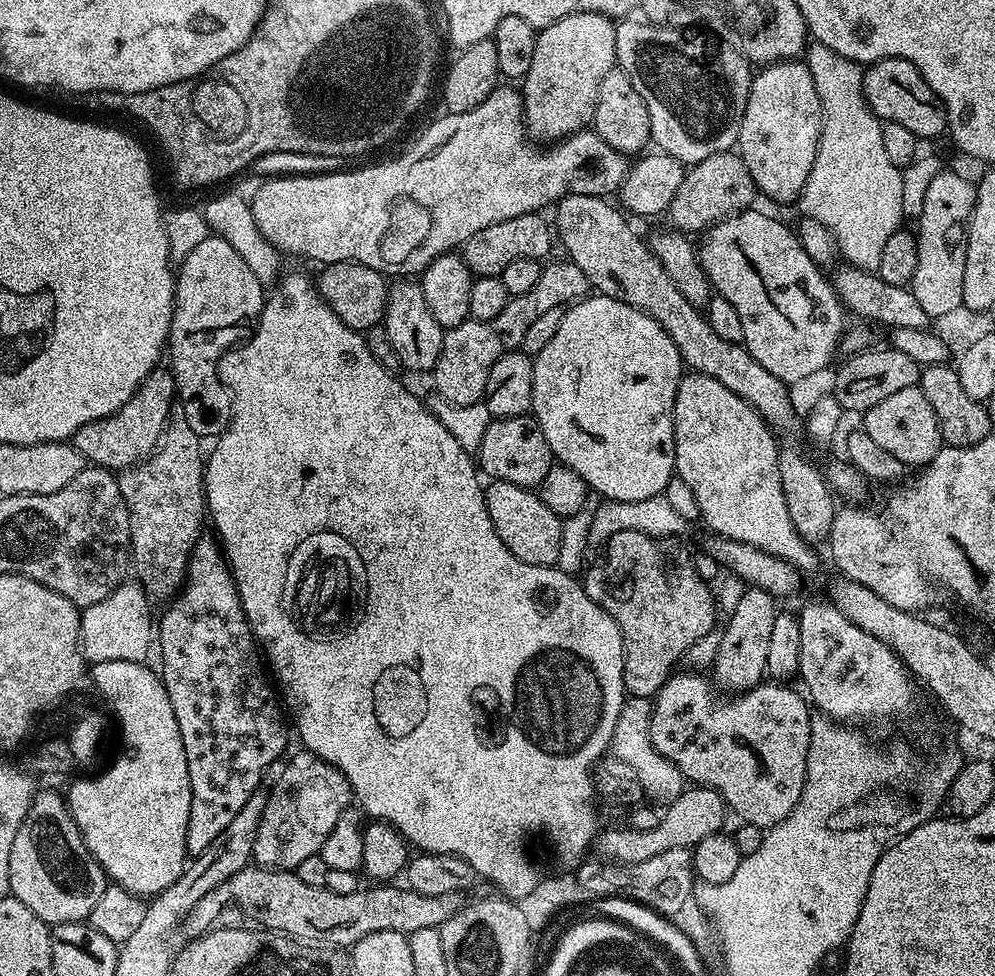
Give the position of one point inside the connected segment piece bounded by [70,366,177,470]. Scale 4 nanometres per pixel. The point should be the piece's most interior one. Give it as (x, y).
(116, 442)

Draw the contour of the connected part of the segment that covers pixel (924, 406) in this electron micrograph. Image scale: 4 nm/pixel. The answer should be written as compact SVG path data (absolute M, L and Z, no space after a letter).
M919 386L897 390L890 394L890 398L882 398L878 406L874 406L869 412L863 413L862 431L870 434L886 454L894 454L898 462L906 466L923 466L940 453L942 441L940 439L940 427L938 426L938 414L934 414L934 406L926 402L926 394L922 394Z

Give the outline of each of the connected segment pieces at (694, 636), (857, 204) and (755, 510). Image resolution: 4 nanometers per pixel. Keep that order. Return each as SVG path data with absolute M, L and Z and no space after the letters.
M638 529L622 530L609 538L603 549L604 561L587 569L582 576L584 593L616 620L624 639L624 691L632 698L652 698L669 676L675 664L706 634L717 627L718 600L710 589L709 581L698 574L692 561L693 553L680 538L651 536Z
M809 43L806 49L806 63L810 70L810 78L814 78L814 90L818 90L818 98L822 106L822 134L818 142L818 154L814 158L814 166L810 170L810 178L806 178L806 186L804 191L800 193L798 207L804 211L803 215L809 220L818 222L822 226L826 226L832 231L832 237L836 243L839 255L845 256L847 263L854 268L863 268L866 272L876 272L878 262L882 262L882 249L885 248L888 239L895 232L901 231L904 220L904 175L901 169L894 166L894 162L890 162L890 157L886 155L886 149L882 143L882 121L875 116L871 108L868 106L868 99L864 96L864 73L865 69L857 64L855 60L846 58L842 54L838 54L830 46L825 44Z
M688 374L678 386L672 417L676 431L676 475L690 486L690 490L694 490L694 498L698 498L700 507L700 520L708 523L713 528L711 531L725 540L746 542L774 554L801 573L814 571L820 564L816 557L817 549L805 542L798 530L794 530L794 522L790 522L790 510L786 510L786 494L782 494L782 478L778 470L780 448L776 444L777 437L759 412L734 394L734 390L726 390L722 382L709 376Z

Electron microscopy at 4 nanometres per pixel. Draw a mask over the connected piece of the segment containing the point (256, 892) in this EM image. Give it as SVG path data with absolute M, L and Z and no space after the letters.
M249 866L238 870L238 874L222 882L206 898L202 898L186 917L188 936L202 935L206 926L219 921L226 901L237 900L252 915L266 920L266 926L288 932L300 940L319 942L322 945L351 946L357 944L366 934L378 930L394 930L409 933L414 930L439 928L462 907L459 895L427 896L413 892L407 886L361 886L354 894L334 894L328 887L306 886L295 871Z

